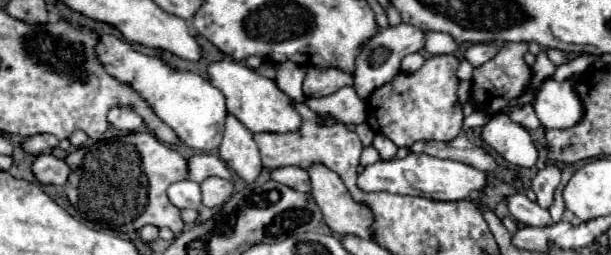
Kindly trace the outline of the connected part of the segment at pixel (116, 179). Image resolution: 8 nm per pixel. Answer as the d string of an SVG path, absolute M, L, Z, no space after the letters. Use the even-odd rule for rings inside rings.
M130 133L112 141L90 143L70 153L66 163L72 167L72 175L66 181L66 195L72 207L94 225L104 227L106 223L112 231L136 231L140 225L184 225L180 219L180 209L168 201L166 189L170 183L188 177L186 159L172 147L160 143L152 133Z

